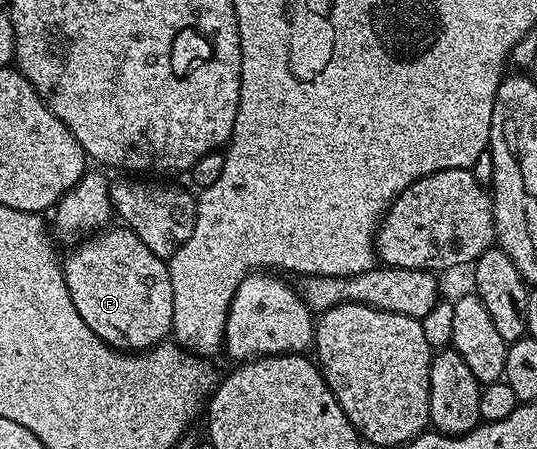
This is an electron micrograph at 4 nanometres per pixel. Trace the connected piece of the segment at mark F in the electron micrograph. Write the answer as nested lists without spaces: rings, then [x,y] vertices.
[[[125,226],[105,227],[87,238],[68,257],[63,257],[62,271],[64,281],[70,290],[70,298],[74,302],[74,310],[82,314],[82,322],[102,338],[111,348],[119,348],[122,352],[143,352],[155,344],[167,341],[172,331],[174,318],[174,290],[170,286],[170,274],[166,260],[154,254],[145,242]]]

